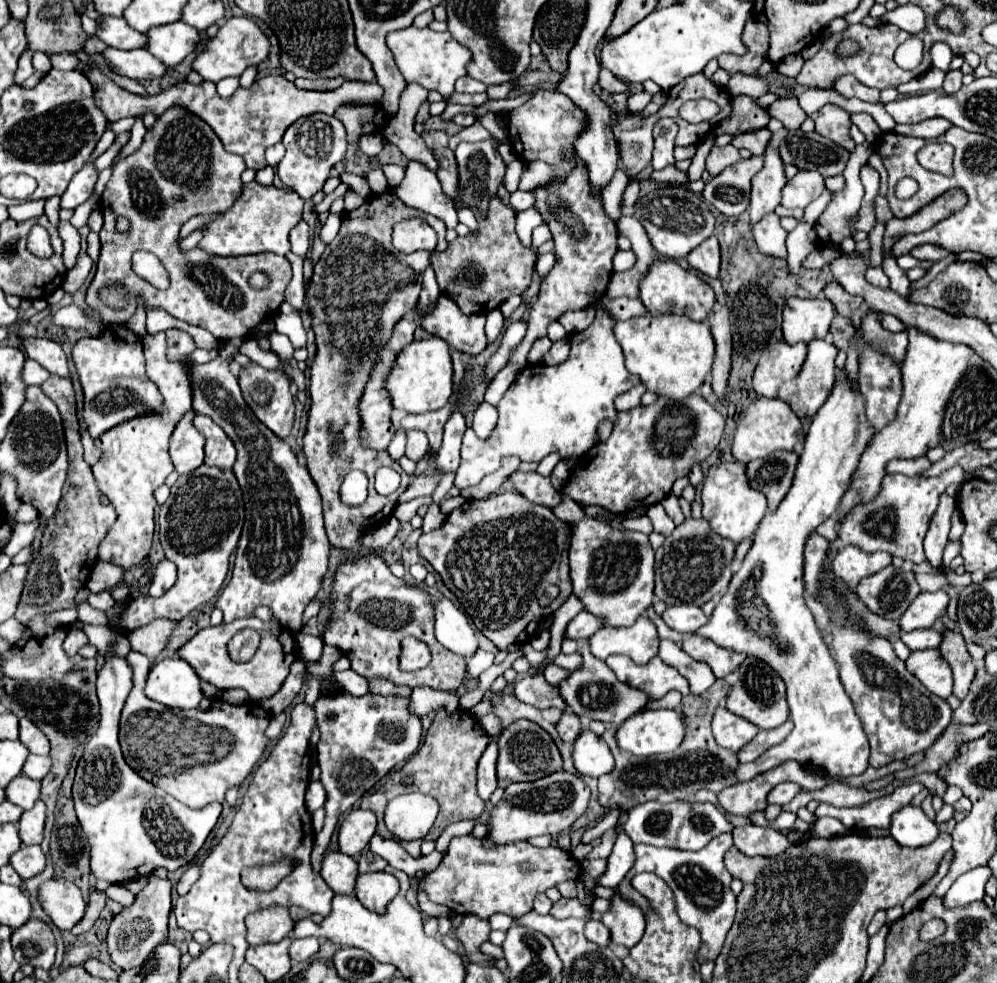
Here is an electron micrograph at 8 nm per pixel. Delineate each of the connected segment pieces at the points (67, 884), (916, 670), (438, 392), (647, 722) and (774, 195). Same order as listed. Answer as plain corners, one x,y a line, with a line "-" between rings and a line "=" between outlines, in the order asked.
49,879
39,889
39,903
59,929
71,929
85,913
81,891
75,883
63,879
=
939,649
913,651
905,661
909,673
913,673
933,695
947,699
953,693
953,673
947,661
943,661
=
429,337
411,341
397,355
391,371
385,377
385,391
389,393
391,405
407,413
427,413
441,409
453,393
453,369
449,357
449,345
441,337
=
673,709
643,711
629,717
615,733
617,747
637,757
669,753
679,747
685,733
685,717
=
767,147
765,151
765,165
763,169
753,177
753,189
751,189
751,227
755,227
767,213
773,213
775,207
781,201
781,189
787,183
783,173
783,161
777,151

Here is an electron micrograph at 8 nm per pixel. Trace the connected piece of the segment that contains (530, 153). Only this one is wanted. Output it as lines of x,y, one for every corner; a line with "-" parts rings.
533,89
531,99
521,107
509,111
507,133
513,149
521,159
543,159
549,165
559,165
563,171
571,171
571,165
563,161
563,155
573,153
573,141
585,127
585,115
563,93
549,89

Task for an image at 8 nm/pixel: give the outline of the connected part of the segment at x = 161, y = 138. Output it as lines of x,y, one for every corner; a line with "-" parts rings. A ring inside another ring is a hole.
173,105
157,117
155,125
147,129
141,147
113,165
111,179
101,195
105,215
105,225
99,233
101,257
97,263
97,275
87,289
87,303
91,309
99,311
105,325
123,323
123,317
117,317
117,311
105,307
99,299
101,287
109,287
109,283
121,283
129,297
137,291
143,293
147,309
161,307
189,325
207,329
219,341
247,337
259,321
269,317
269,311
271,317
279,311
283,291
291,281
291,263
287,257
259,253
247,257
211,259
205,253
181,253
175,247
175,237
187,219
199,213
221,211
221,205
233,205
239,199
243,189
243,171
243,159
227,153
215,131
181,105
-
177,193
183,193
187,201
173,201
-
117,215
125,215
131,221
129,235
115,231
-
135,251
151,251
159,257
169,273
169,289
153,289
149,281
131,269
131,257
-
257,269
267,271
271,277
271,285
265,291
253,291
247,285
247,277

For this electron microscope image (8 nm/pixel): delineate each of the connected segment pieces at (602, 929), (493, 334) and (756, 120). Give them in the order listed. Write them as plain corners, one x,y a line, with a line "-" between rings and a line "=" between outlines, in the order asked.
595,919
587,921
585,935
597,945
609,945
609,929
601,921
595,921
=
495,309
495,311
491,311
487,315
487,327
485,327
485,331
487,331
487,341
489,343
493,343
501,335
503,325
505,325
505,319
503,319
503,315
501,315
499,309
=
739,95
733,97
731,101
731,115
723,119
717,127
715,133
745,133
745,131
755,131
763,129
769,123
769,113
765,107
759,107
759,103
749,97
749,95

